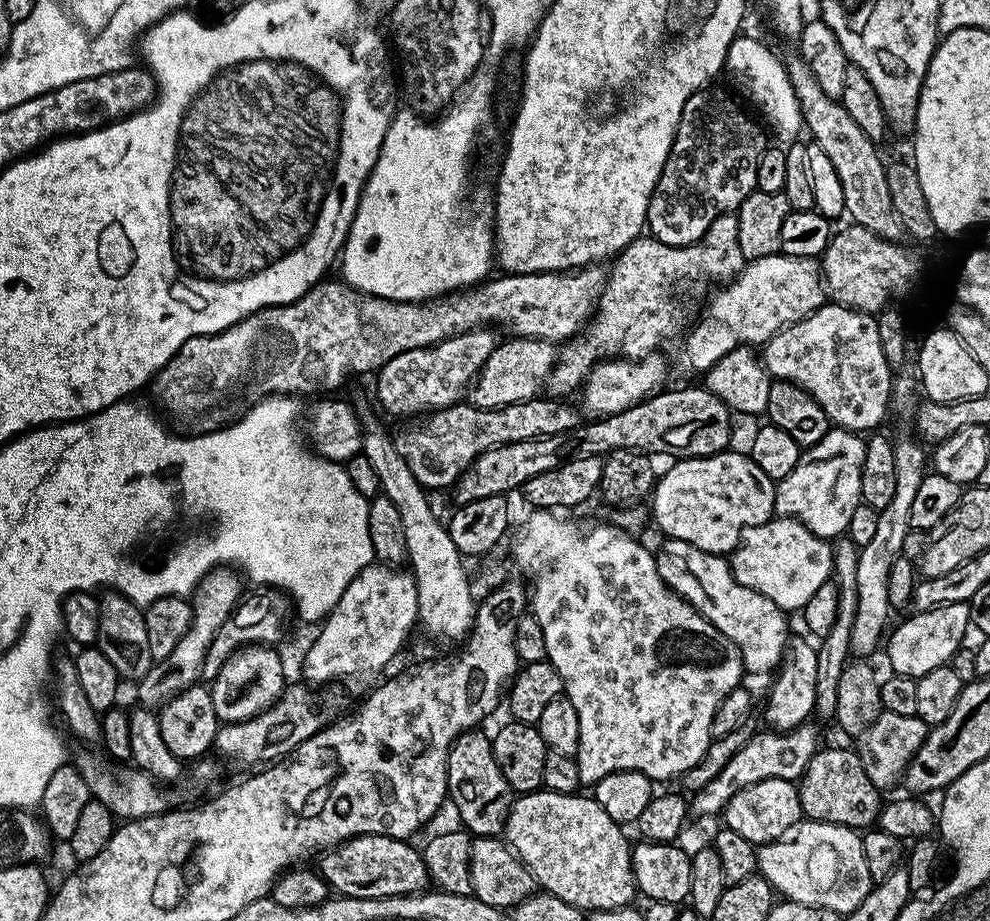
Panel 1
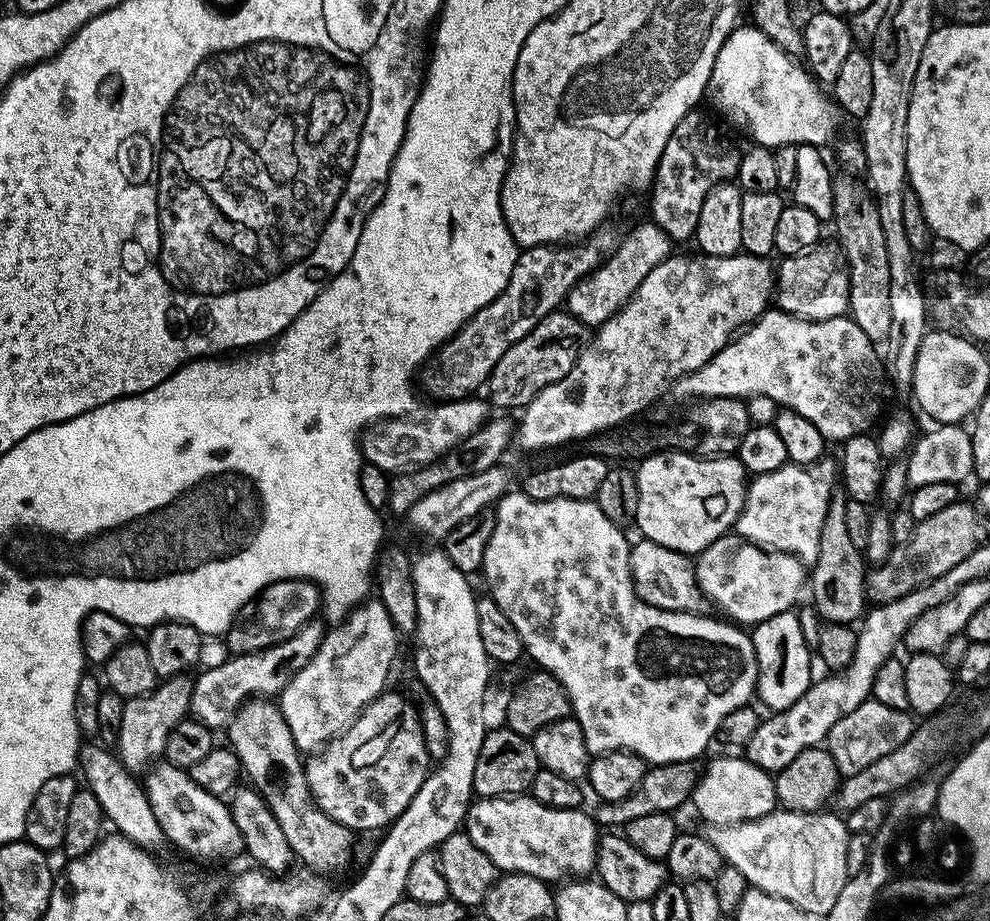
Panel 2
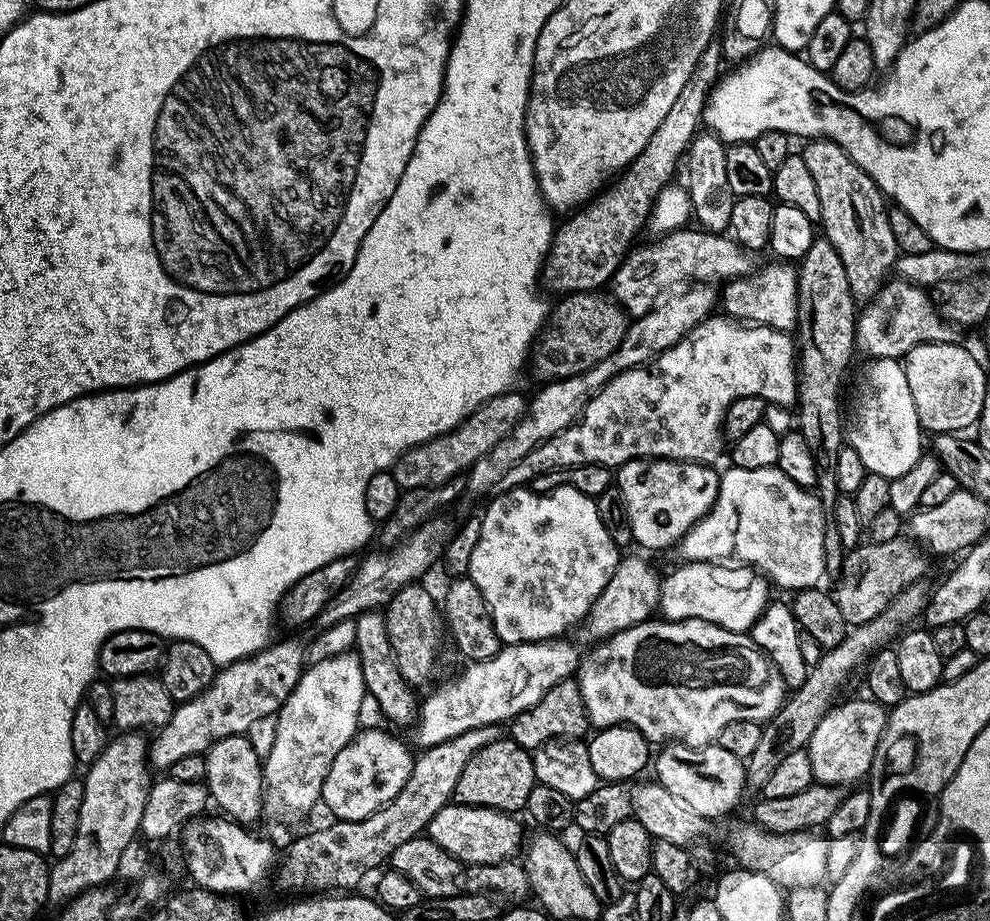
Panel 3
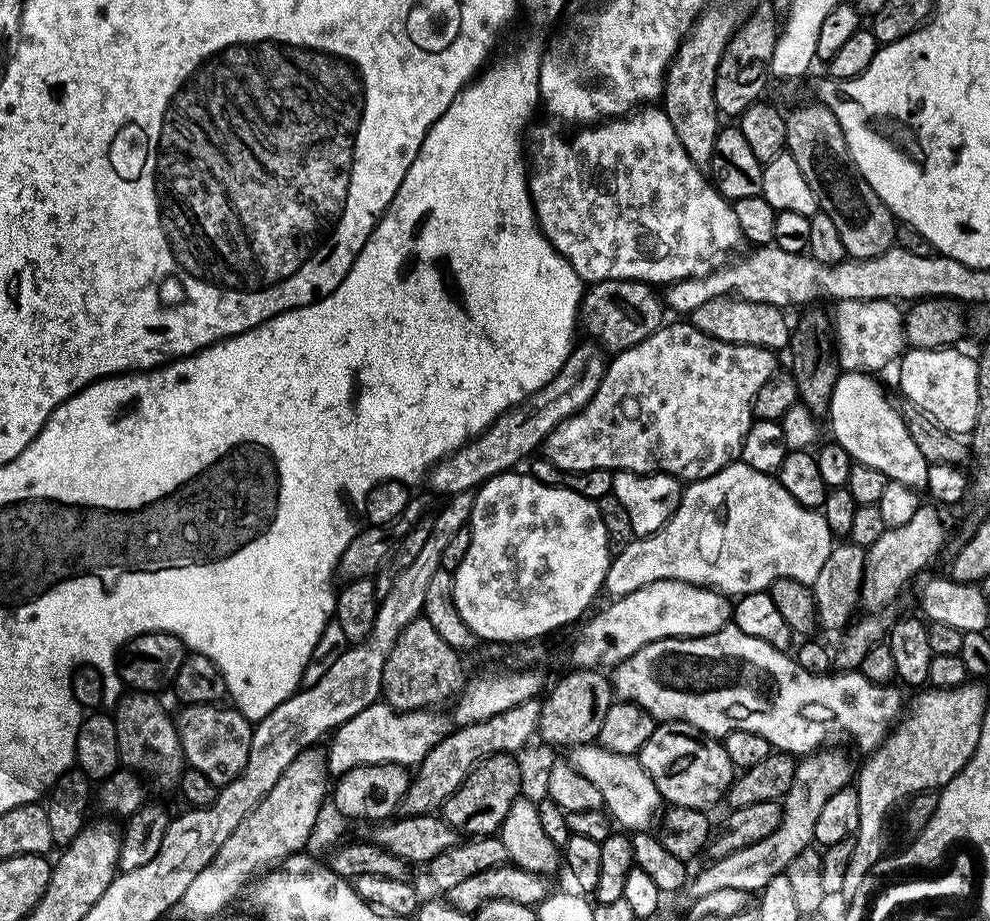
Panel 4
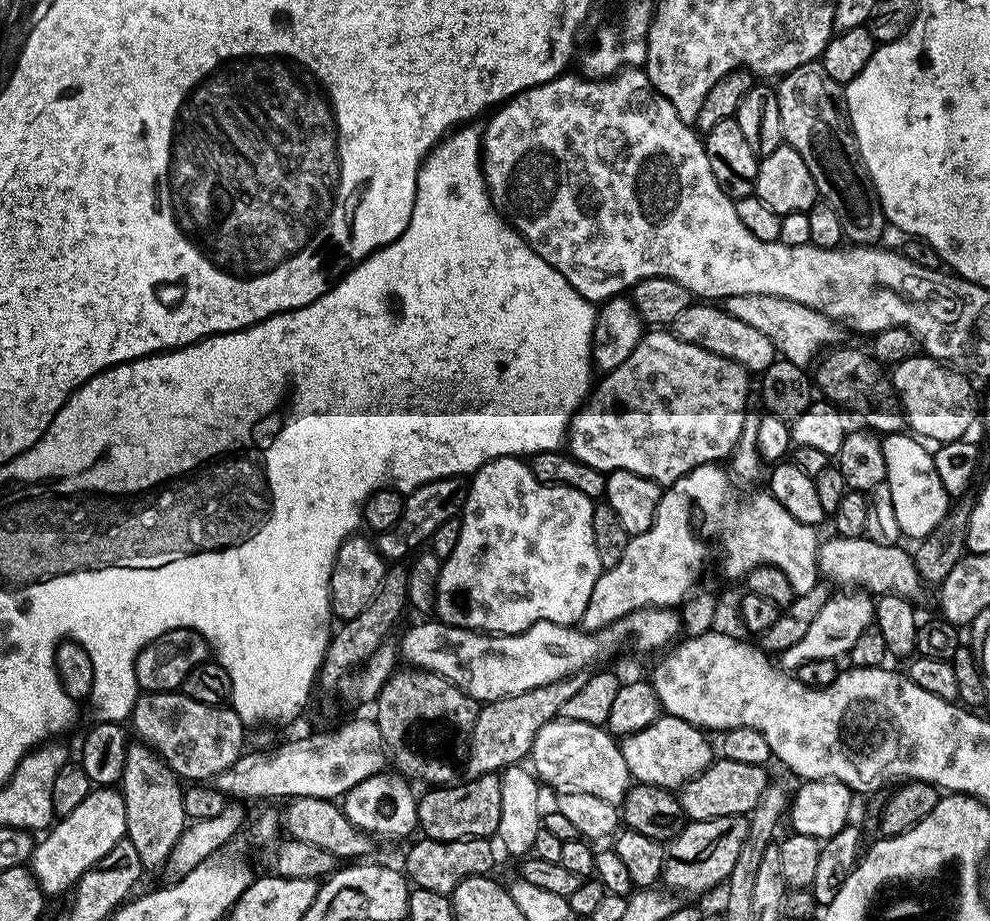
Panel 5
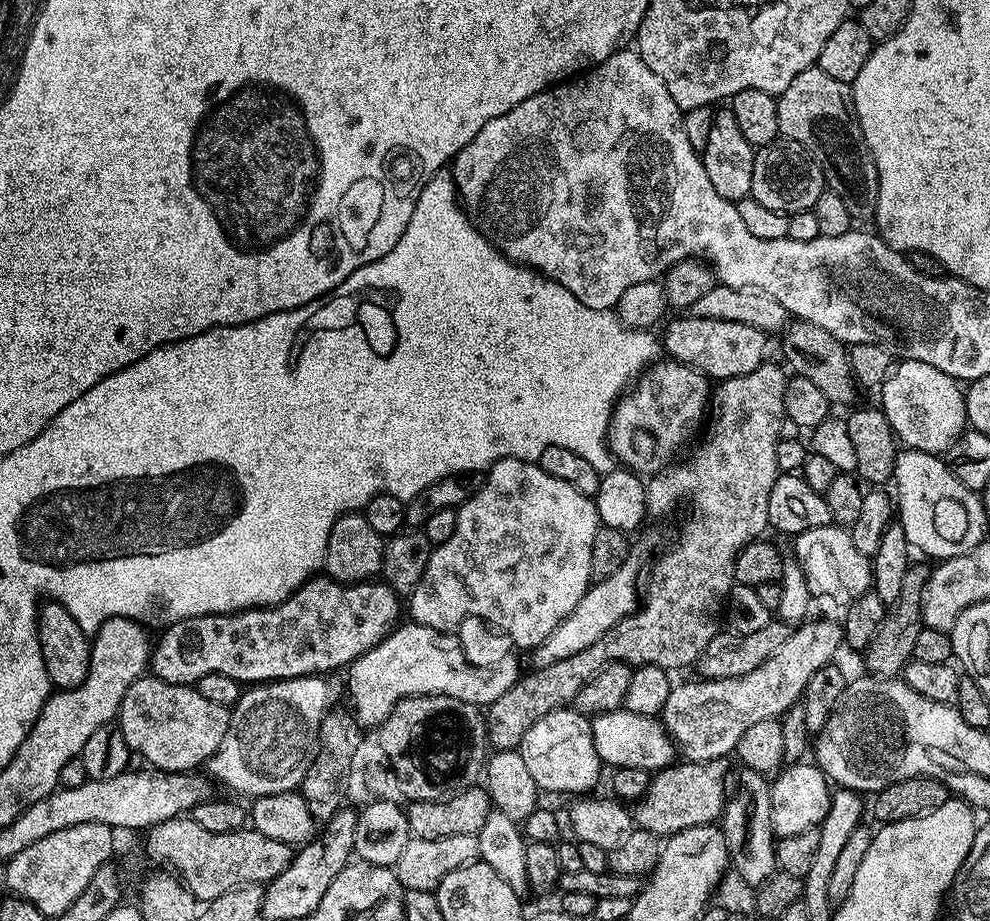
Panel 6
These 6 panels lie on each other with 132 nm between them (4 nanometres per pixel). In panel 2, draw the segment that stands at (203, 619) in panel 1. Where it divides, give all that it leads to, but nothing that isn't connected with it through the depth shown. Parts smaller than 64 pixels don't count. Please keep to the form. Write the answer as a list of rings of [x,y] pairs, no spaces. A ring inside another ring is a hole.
[[[191,675],[171,676],[168,680],[160,680],[156,689],[144,696],[125,699],[122,710],[122,730],[114,745],[114,751],[120,757],[122,766],[133,774],[144,774],[163,757],[166,738],[189,715],[192,706]]]

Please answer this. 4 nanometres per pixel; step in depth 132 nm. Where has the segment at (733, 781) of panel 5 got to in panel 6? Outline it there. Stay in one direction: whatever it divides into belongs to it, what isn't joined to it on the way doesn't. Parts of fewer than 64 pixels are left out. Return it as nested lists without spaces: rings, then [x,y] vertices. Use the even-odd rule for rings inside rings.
[[[701,760],[676,762],[671,768],[661,768],[651,777],[643,796],[635,801],[635,823],[661,838],[676,835],[690,827],[715,825],[721,819],[725,801],[730,795],[726,765],[724,760]]]

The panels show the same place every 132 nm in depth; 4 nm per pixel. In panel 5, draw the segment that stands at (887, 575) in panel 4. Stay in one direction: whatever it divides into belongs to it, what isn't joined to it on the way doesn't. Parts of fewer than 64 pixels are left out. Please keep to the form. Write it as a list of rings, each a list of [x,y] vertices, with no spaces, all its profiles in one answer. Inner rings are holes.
[[[840,590],[837,593],[837,596],[836,593],[829,595],[826,606],[822,606],[822,610],[818,610],[818,618],[814,618],[814,622],[810,622],[810,630],[806,630],[806,634],[802,634],[802,638],[798,638],[798,642],[794,642],[794,646],[779,653],[779,663],[785,669],[794,670],[798,666],[802,666],[802,662],[814,662],[814,658],[836,660],[847,657],[854,642],[858,642],[862,630],[873,627],[876,609],[873,597],[867,591]]]

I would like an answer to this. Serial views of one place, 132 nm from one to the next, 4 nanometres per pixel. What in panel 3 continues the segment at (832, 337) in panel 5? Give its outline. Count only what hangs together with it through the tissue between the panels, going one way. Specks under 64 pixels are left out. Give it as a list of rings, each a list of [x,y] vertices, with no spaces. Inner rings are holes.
[[[892,278],[874,299],[859,309],[856,317],[856,338],[872,358],[900,360],[919,344],[954,344],[961,339],[961,329],[940,317],[936,301],[927,287],[908,280]]]

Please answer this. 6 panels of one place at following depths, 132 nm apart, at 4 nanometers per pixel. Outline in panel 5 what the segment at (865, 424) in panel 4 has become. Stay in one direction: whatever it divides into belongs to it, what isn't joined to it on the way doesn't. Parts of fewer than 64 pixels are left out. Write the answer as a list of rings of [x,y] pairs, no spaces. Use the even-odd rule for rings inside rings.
[[[888,434],[882,440],[882,454],[886,458],[888,475],[886,483],[890,486],[890,498],[894,498],[894,515],[898,517],[901,533],[907,539],[909,536],[912,542],[929,536],[950,511],[950,497],[942,486],[942,478],[938,478],[934,455],[923,446],[912,434]]]

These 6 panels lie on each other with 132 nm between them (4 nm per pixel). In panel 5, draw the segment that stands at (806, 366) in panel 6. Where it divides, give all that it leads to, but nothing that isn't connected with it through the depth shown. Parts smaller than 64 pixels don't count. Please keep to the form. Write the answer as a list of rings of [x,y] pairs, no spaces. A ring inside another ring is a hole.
[[[833,347],[819,357],[814,371],[814,384],[819,395],[841,410],[857,412],[868,423],[865,425],[877,434],[903,433],[906,428],[904,410],[900,407],[891,379],[880,373],[883,372],[881,365],[871,359],[865,349],[863,352],[860,348],[844,347]]]

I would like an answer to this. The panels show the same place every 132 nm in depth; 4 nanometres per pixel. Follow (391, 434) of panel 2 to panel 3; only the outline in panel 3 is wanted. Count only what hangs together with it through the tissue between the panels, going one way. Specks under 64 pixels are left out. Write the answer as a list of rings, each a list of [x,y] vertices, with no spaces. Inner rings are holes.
[[[509,390],[490,398],[479,404],[454,430],[408,448],[390,469],[394,482],[398,482],[401,490],[437,488],[442,486],[442,482],[450,482],[450,478],[467,473],[482,454],[494,450],[494,446],[498,446],[498,442],[502,442],[502,438],[506,438],[506,434],[510,434],[510,430],[514,430],[516,423],[524,417],[526,396],[516,391]]]

